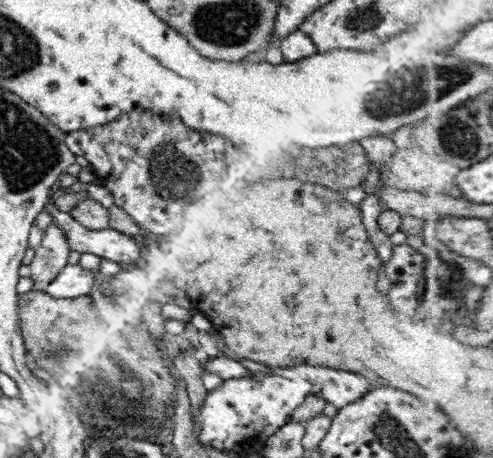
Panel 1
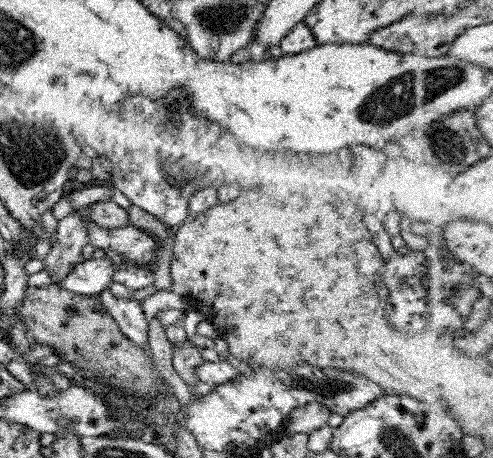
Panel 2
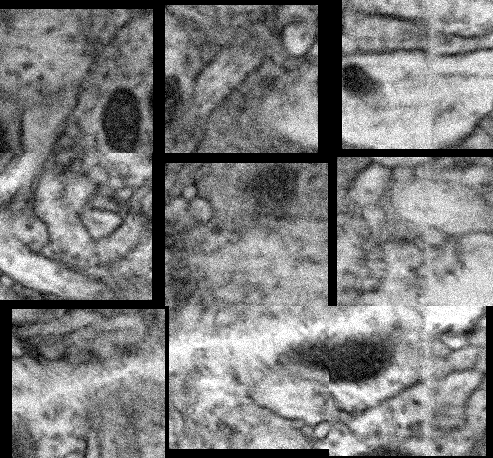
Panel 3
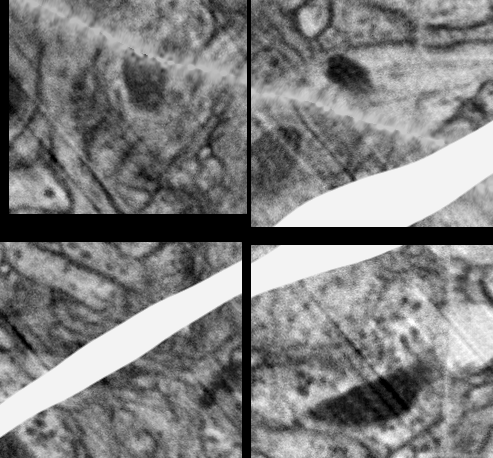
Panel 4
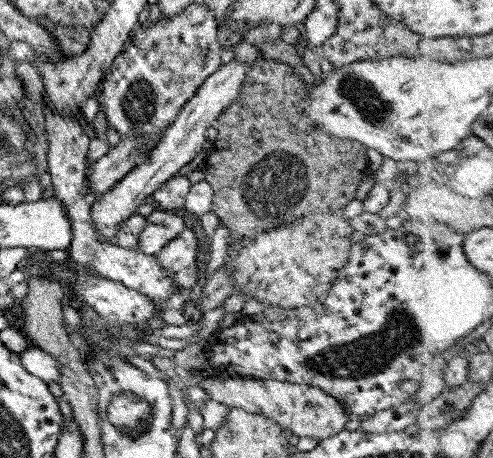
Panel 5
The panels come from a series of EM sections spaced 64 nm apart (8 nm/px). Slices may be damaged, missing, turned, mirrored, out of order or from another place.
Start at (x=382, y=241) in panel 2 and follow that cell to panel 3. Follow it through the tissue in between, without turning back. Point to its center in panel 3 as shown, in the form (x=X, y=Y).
(x=366, y=190)

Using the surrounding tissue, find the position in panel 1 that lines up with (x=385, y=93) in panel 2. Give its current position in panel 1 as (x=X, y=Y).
(x=396, y=87)

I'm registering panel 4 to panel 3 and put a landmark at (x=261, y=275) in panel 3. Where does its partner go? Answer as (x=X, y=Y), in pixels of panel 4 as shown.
(x=288, y=295)

